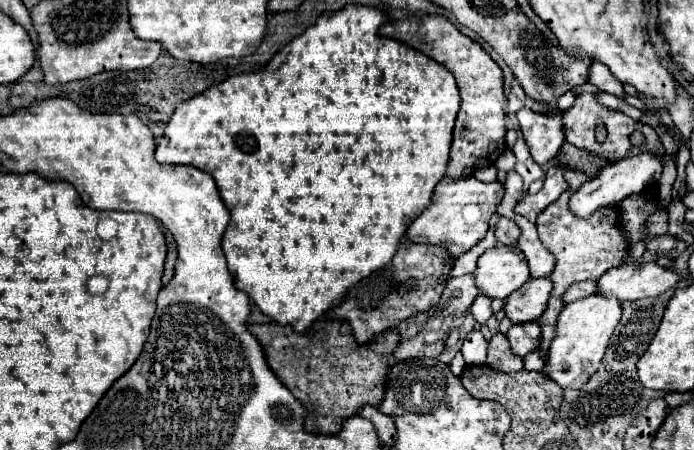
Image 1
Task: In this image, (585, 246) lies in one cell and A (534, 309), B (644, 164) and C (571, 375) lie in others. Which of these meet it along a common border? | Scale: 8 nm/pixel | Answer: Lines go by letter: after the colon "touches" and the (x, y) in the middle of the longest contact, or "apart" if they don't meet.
A: touches (548, 299)
B: touches (590, 213)
C: touches (555, 331)

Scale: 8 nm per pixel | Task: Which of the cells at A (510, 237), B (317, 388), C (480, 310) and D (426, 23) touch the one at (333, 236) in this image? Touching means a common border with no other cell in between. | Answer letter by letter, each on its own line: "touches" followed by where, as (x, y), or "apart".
A: apart
B: touches (290, 326)
C: apart
D: touches (437, 63)

